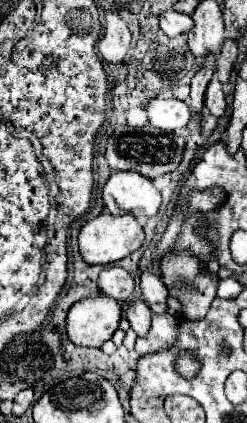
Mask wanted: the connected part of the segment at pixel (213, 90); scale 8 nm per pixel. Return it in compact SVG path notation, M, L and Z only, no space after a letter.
M213 78L207 86L207 92L205 92L205 108L209 110L209 114L213 116L221 116L225 112L225 92L221 88L221 82L217 78Z

